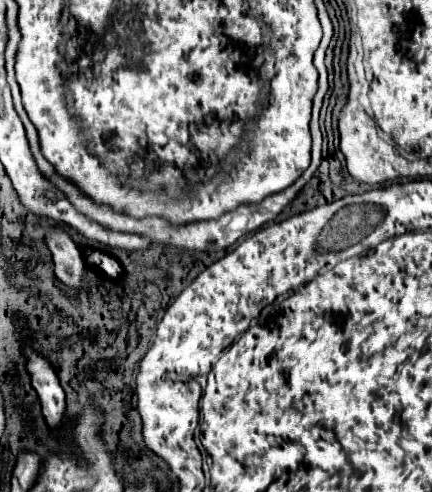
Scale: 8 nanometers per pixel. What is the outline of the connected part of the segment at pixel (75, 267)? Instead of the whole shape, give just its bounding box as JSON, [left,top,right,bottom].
[46,228,86,290]

